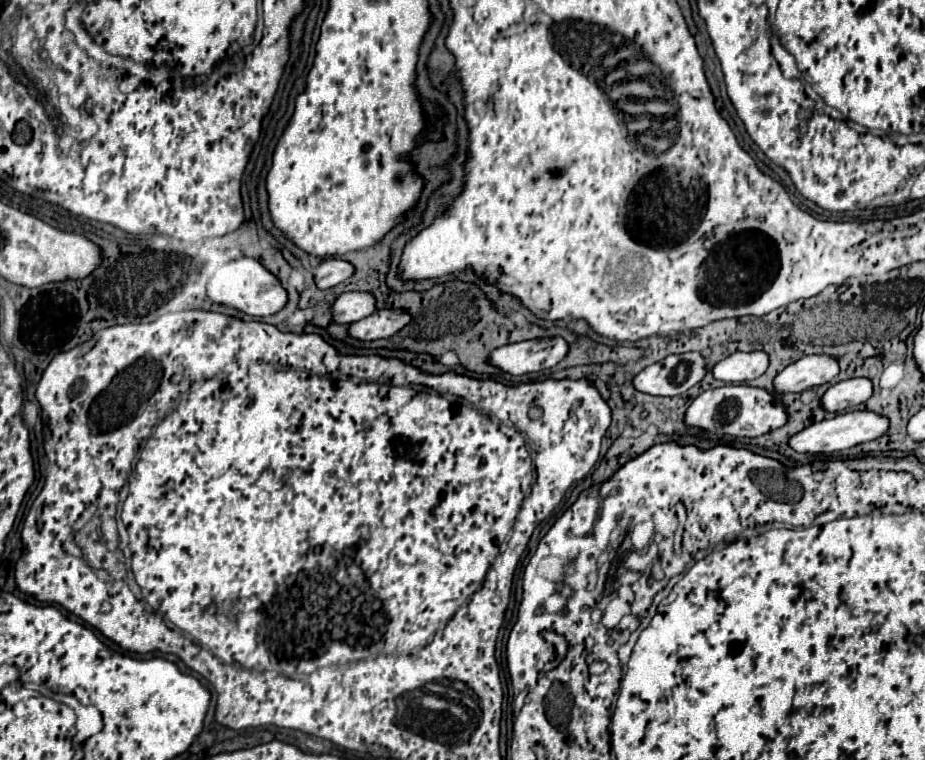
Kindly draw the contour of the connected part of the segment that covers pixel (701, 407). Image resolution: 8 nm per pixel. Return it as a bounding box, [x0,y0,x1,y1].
[683,384,787,438]

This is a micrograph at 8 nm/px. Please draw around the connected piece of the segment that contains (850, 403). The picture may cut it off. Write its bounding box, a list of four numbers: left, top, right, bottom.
[821,378,873,414]

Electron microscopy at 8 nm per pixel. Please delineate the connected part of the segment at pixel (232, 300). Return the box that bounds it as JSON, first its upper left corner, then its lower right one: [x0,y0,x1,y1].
[207,256,287,318]

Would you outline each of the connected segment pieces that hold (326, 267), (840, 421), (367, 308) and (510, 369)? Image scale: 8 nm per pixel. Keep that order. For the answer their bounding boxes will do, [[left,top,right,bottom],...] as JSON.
[[313,258,353,290],[789,410,889,454],[331,292,375,324],[489,338,569,376]]

